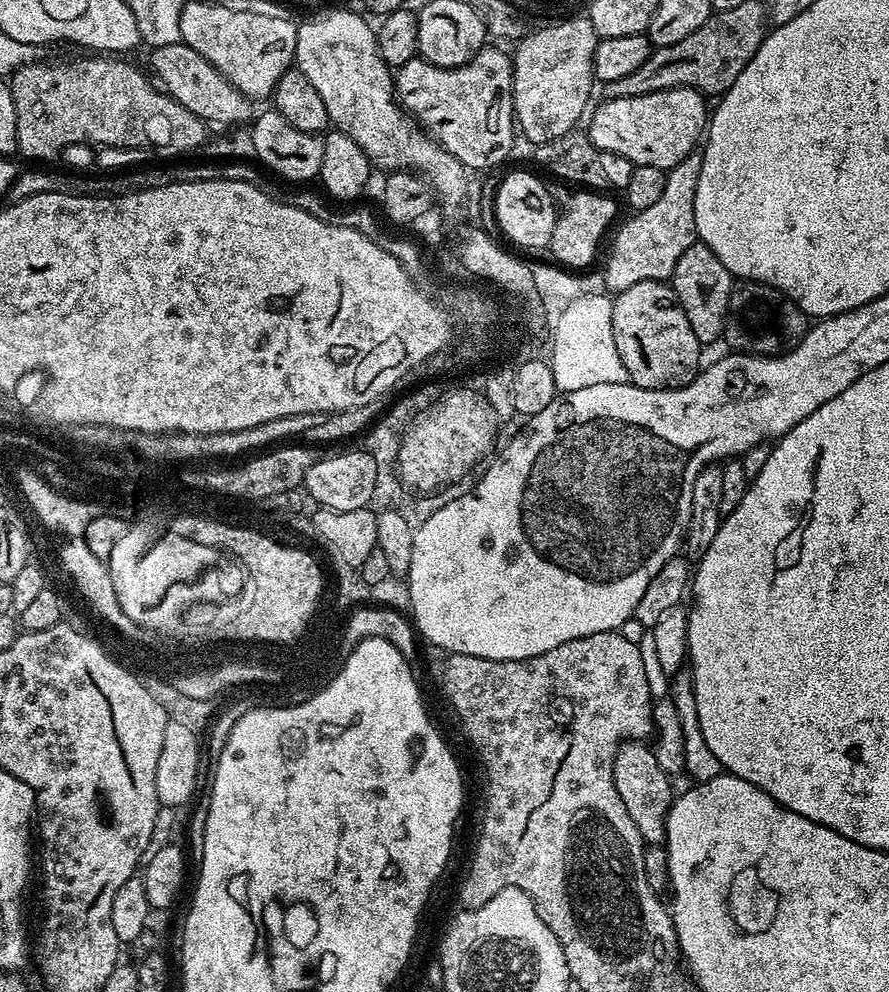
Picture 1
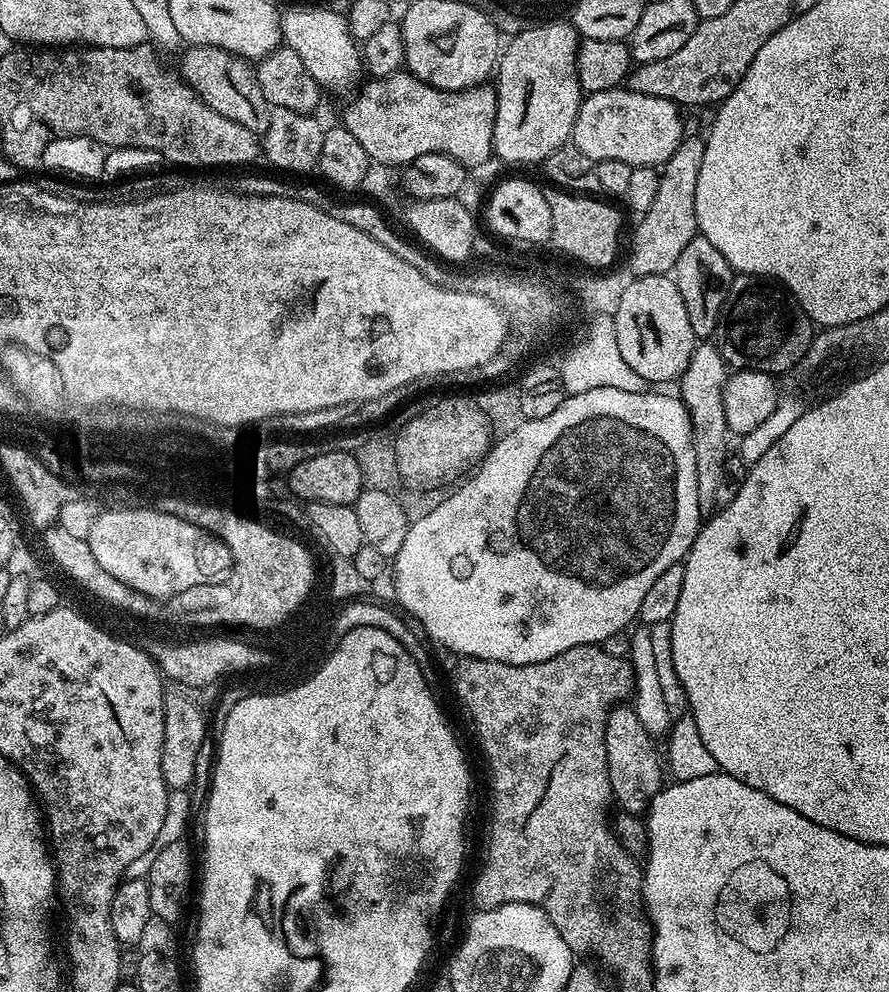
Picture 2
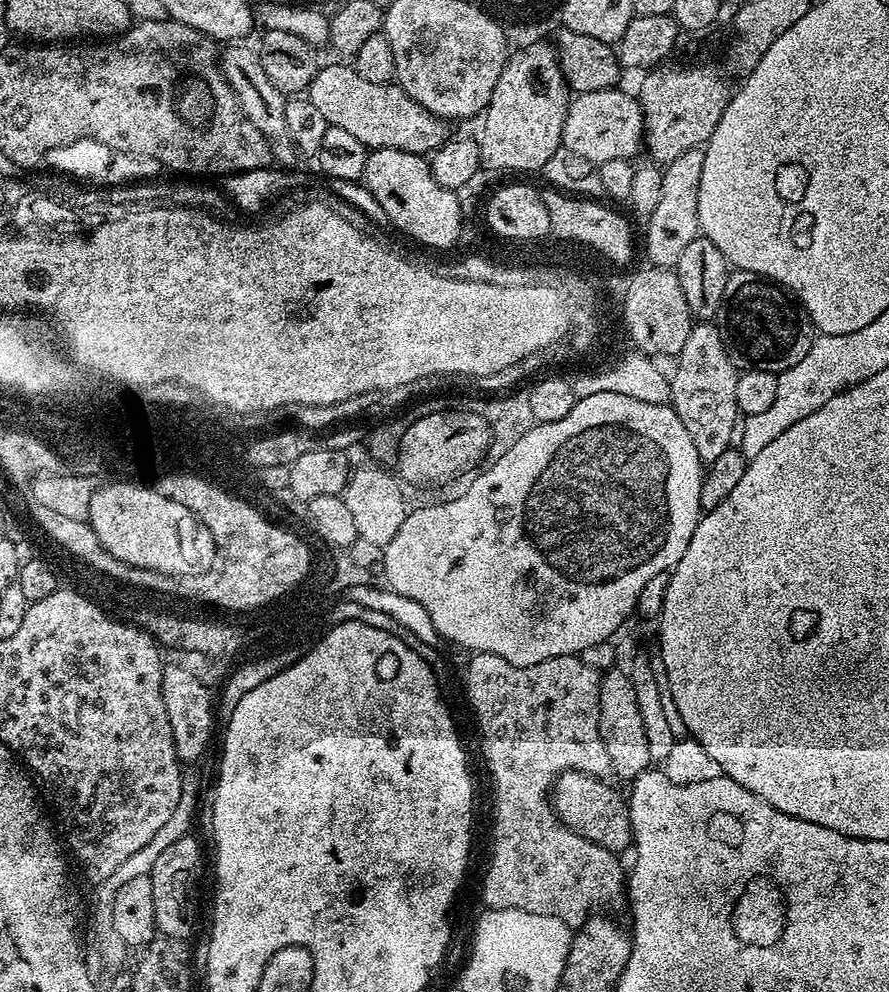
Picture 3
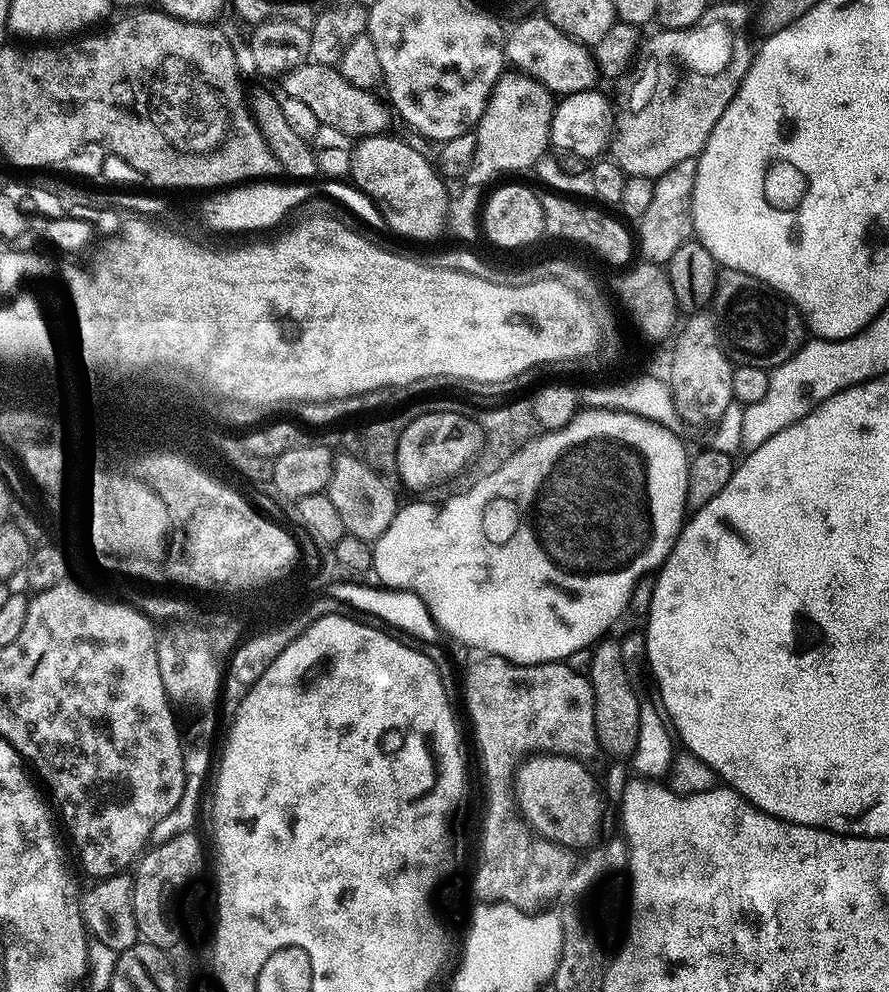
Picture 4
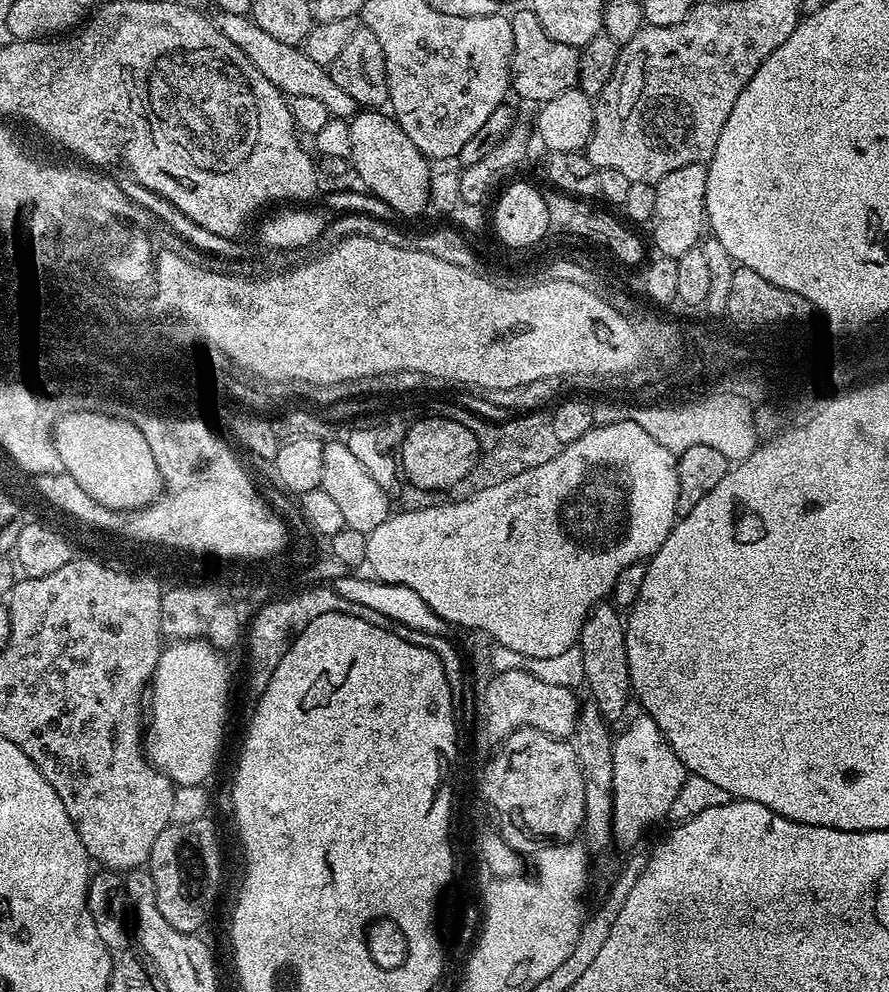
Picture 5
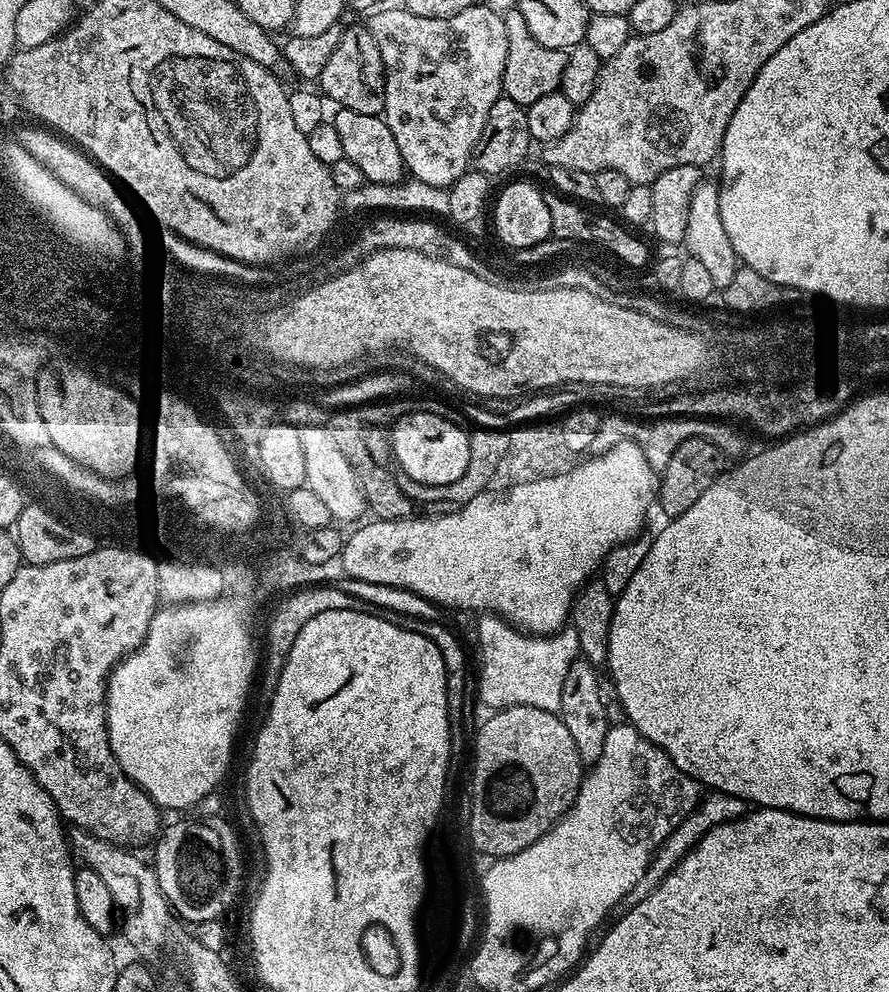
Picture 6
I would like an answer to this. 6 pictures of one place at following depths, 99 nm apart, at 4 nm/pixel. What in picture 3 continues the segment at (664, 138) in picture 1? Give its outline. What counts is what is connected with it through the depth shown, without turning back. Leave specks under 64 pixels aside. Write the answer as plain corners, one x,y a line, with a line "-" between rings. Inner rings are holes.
614,87
573,95
562,126
563,147
597,166
614,158
632,160
644,144
644,110
635,95
627,96
620,91
619,87

